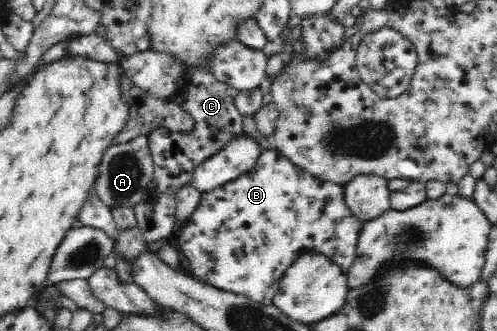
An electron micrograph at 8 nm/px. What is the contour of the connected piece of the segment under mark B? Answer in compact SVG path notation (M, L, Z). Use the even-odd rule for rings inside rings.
M273 148L263 149L259 157L257 157L255 165L253 165L245 175L241 175L241 177L222 185L216 190L203 192L200 206L195 209L193 217L177 232L180 251L185 255L187 261L189 261L191 275L193 277L196 277L207 285L222 289L223 291L230 291L249 297L253 302L271 305L273 296L279 291L280 281L284 271L287 271L289 266L291 266L301 254L309 252L323 254L346 272L347 269L351 267L351 263L353 263L355 247L357 247L357 239L361 227L363 227L363 222L357 216L353 215L353 212L347 207L343 186L311 175Z

